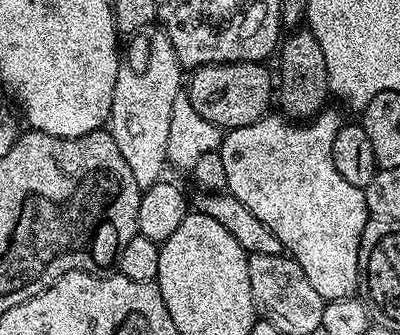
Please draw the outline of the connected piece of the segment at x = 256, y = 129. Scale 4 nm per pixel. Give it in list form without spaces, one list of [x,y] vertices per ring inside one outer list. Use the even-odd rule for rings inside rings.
[[[332,108],[321,109],[315,117],[303,123],[293,123],[284,115],[262,116],[246,127],[227,130],[218,150],[222,168],[226,170],[227,192],[255,217],[262,219],[274,235],[278,235],[284,253],[293,257],[298,267],[302,267],[314,291],[318,291],[325,301],[351,297],[357,292],[356,285],[358,289],[362,281],[360,240],[370,220],[365,190],[354,187],[354,183],[346,183],[346,179],[338,175],[338,167],[334,167],[334,135],[338,135],[342,118],[339,111]]]

